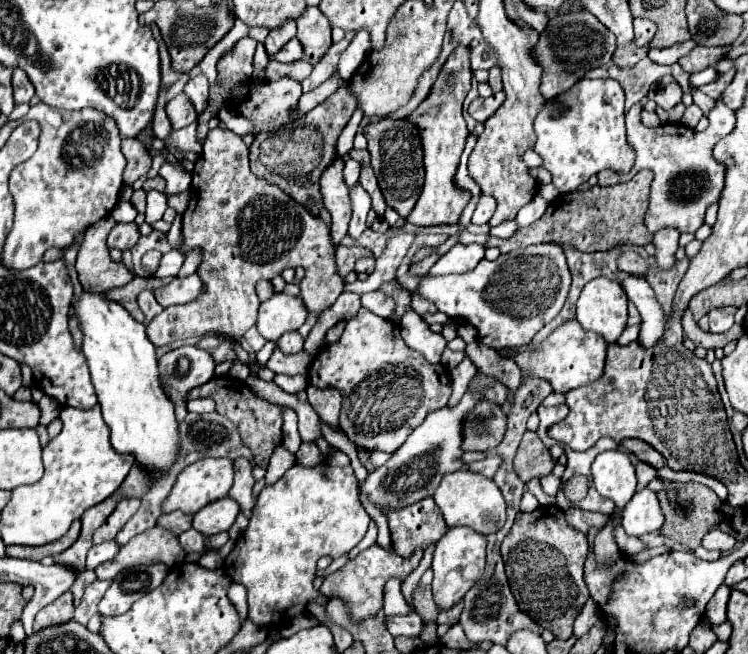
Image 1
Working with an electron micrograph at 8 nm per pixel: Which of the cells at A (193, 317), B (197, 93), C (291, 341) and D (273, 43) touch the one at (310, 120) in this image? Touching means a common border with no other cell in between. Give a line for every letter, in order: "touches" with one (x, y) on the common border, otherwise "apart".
A: touches (277, 186)
B: apart
C: apart
D: apart

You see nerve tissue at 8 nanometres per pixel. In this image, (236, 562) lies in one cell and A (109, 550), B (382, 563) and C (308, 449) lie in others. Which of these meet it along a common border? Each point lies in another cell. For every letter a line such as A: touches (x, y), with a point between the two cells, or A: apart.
A: apart
B: touches (322, 594)
C: touches (310, 465)

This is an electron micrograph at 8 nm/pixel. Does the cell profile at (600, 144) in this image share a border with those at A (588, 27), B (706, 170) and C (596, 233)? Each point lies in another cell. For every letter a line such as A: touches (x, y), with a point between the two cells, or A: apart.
A: touches (566, 91)
B: touches (627, 145)
C: touches (569, 191)

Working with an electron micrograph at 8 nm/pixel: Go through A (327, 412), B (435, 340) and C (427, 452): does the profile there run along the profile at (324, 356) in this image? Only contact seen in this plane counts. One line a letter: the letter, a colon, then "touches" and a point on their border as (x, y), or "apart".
A: touches (341, 397)
B: touches (414, 349)
C: touches (417, 427)

